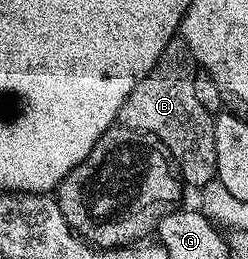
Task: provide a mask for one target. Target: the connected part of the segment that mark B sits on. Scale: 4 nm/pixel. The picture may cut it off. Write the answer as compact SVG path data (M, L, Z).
M173 38L167 48L163 48L159 60L155 60L151 72L147 72L147 76L135 84L131 96L123 100L117 122L129 130L157 138L166 155L179 167L182 183L186 187L202 188L217 177L217 157L214 115L205 110L195 96L195 80L198 77L199 67L191 48L187 48L184 38Z

